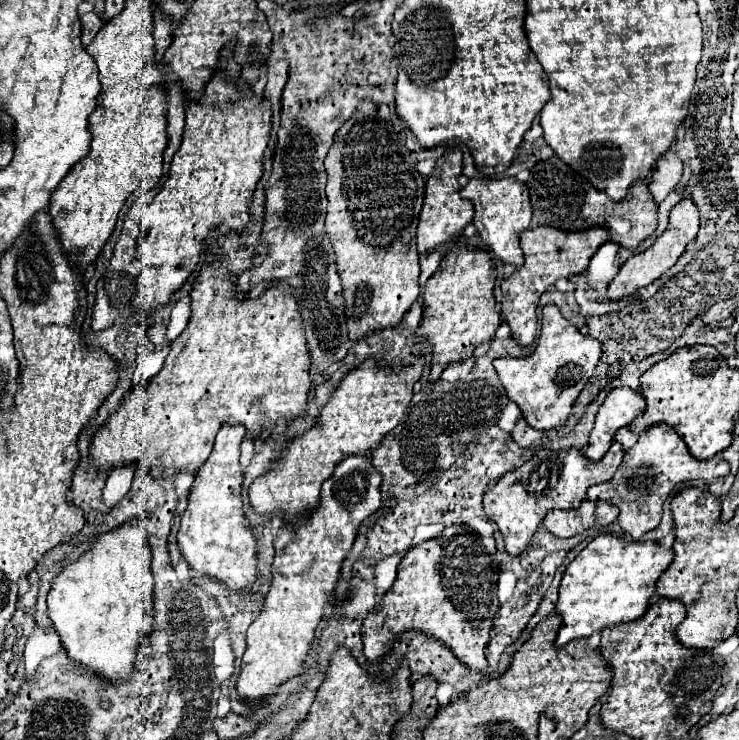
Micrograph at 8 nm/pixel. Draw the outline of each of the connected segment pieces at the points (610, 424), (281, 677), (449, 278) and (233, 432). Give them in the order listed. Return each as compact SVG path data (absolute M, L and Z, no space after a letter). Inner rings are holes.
M615 388L613 392L609 392L597 412L595 428L591 430L589 444L583 454L591 462L597 462L609 450L615 432L623 426L629 426L639 414L643 414L643 410L645 398L637 390Z
M349 456L337 464L333 476L321 486L319 506L309 516L303 528L281 528L275 540L275 562L273 562L273 582L267 592L265 604L257 620L247 630L247 650L243 654L241 672L237 678L237 694L249 706L263 704L275 690L287 680L301 676L305 672L305 658L311 656L311 644L315 640L315 628L323 618L325 608L331 604L335 586L341 576L341 564L347 558L361 522L369 518L381 506L381 474L371 466L371 456Z
M451 246L437 272L427 280L423 294L423 320L415 330L415 342L427 340L431 344L431 370L429 380L439 380L445 366L473 356L475 348L489 342L501 324L495 312L495 266L491 256L473 246Z
M225 424L217 432L213 452L193 480L189 504L181 516L181 526L177 532L179 552L187 560L189 568L225 584L233 592L245 590L257 578L257 548L249 522L243 516L241 498L243 474L239 468L239 444L243 442L243 436L245 428L231 424Z

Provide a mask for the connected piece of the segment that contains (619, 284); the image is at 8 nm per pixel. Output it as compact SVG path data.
M691 200L679 202L679 204L671 210L667 230L655 240L655 244L653 244L651 248L647 248L645 252L633 254L633 256L621 266L621 270L617 272L617 276L613 278L613 282L611 282L609 288L607 288L607 296L617 296L617 298L621 300L623 294L631 294L633 290L639 290L639 288L651 284L653 280L657 280L661 274L665 274L665 272L679 260L679 256L683 254L687 242L697 236L697 230L699 230L699 212L697 212L695 204L693 204Z

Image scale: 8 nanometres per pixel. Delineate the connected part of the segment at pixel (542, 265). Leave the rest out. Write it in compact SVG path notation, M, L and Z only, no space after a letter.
M539 226L535 230L525 230L521 234L521 248L525 254L525 264L517 272L513 272L509 278L503 280L503 300L501 300L501 314L503 320L511 328L511 338L519 346L529 346L537 336L537 316L535 308L539 304L539 296L549 290L559 278L569 278L581 274L591 256L601 248L603 242L609 240L609 232L605 228L587 228L583 232L563 232L559 228L551 226Z

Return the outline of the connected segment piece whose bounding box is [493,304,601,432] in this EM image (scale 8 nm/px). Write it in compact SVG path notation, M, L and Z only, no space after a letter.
M555 304L543 308L541 334L535 352L527 358L497 358L493 362L501 384L511 402L515 402L529 426L537 430L553 430L567 422L571 406L579 392L585 388L587 380L593 376L595 366L601 358L601 342L583 336L569 320L565 320Z

